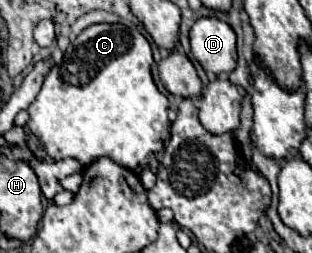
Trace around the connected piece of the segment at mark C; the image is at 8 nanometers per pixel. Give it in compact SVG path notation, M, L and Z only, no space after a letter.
M93 24L89 28L85 28L65 50L63 54L63 62L61 66L57 64L55 68L51 68L51 72L47 74L45 82L43 82L43 88L41 92L37 94L37 98L33 100L33 104L27 108L29 112L29 128L35 136L39 136L39 140L43 142L47 154L53 158L53 160L63 160L63 158L75 158L79 160L83 166L91 164L93 160L97 160L99 156L107 156L111 158L113 162L133 170L139 162L143 162L149 154L155 154L163 148L163 136L169 136L171 122L168 118L169 100L165 94L161 94L153 82L153 76L151 76L151 62L153 62L153 56L151 56L151 46L147 42L147 38L143 34L139 34L135 28L127 28L123 24Z

